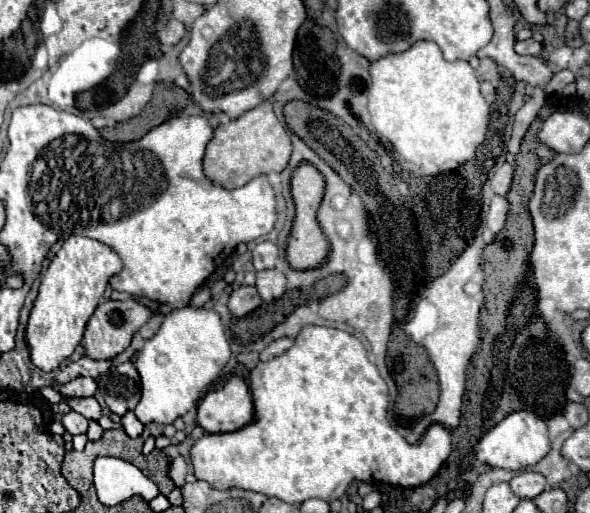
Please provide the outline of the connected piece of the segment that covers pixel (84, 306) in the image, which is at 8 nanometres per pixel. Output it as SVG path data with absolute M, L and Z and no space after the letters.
M69 236L55 260L41 276L39 294L33 302L29 322L25 328L25 344L29 348L31 364L43 372L51 372L65 362L83 340L85 326L103 298L105 286L113 274L121 270L119 256L103 242L85 236Z

